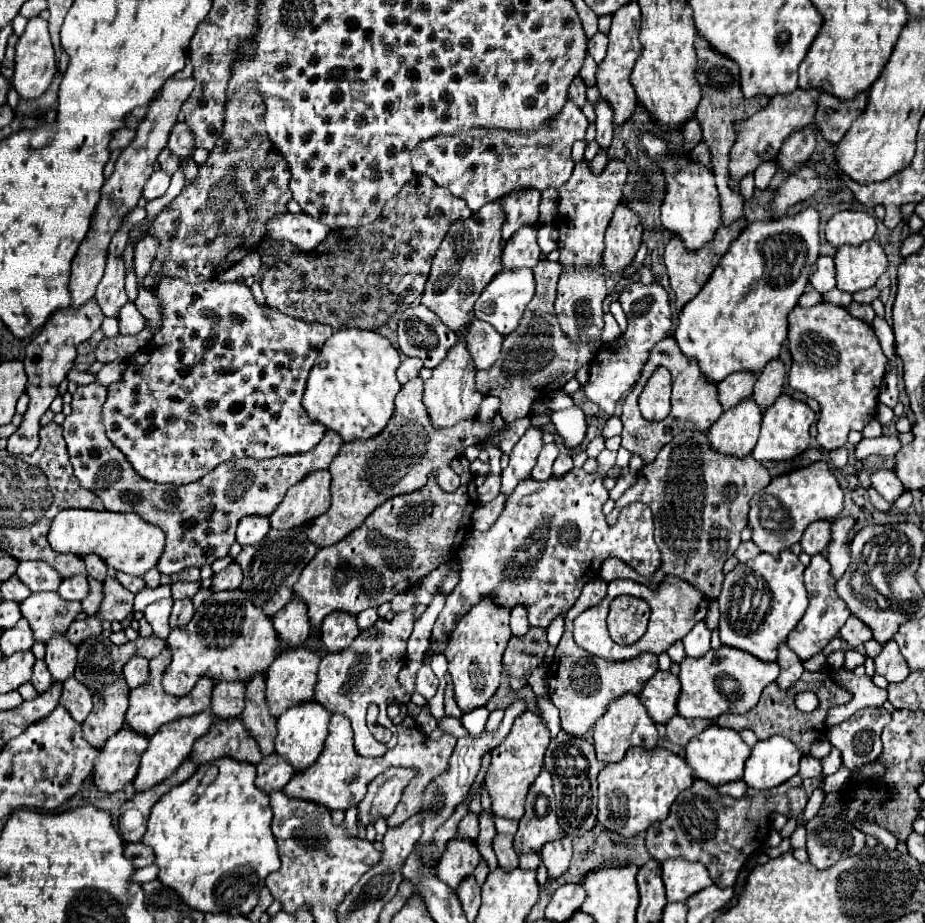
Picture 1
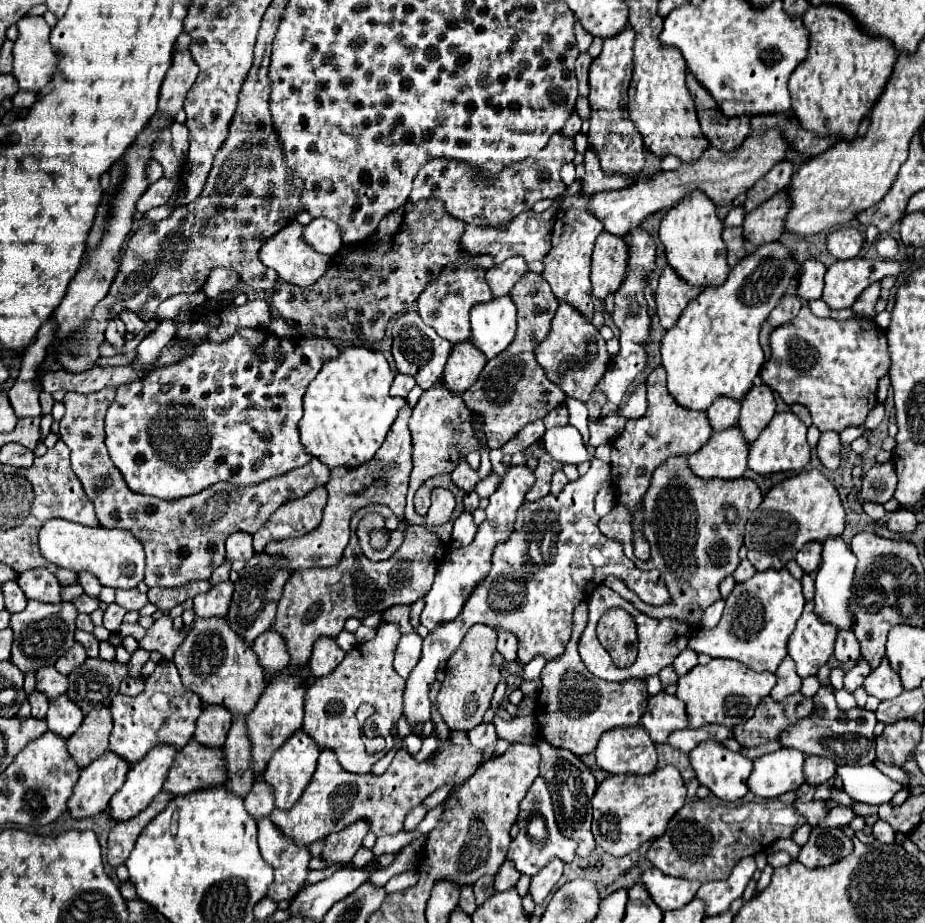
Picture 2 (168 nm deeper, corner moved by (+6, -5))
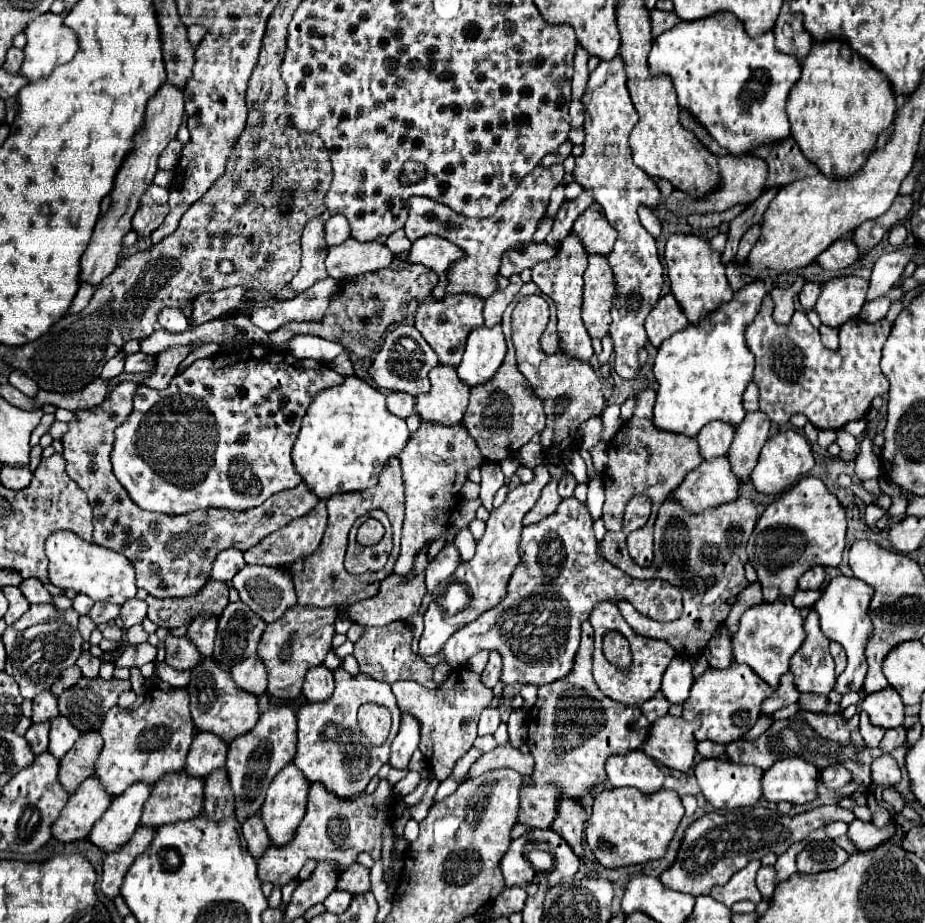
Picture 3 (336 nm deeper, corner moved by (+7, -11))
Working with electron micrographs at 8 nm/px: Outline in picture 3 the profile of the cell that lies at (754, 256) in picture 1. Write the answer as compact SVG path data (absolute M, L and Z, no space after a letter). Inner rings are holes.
M755 279L735 291L731 301L713 309L713 315L705 315L697 325L687 325L687 329L665 339L653 365L659 383L653 423L659 429L695 437L705 423L715 419L731 425L743 421L743 393L753 379L755 367L755 357L745 343L745 331L759 313L765 295L765 281Z

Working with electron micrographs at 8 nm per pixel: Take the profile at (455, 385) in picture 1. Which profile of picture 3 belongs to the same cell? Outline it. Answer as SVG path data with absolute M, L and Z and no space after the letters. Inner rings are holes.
M421 423L419 429L409 437L407 447L399 455L405 481L405 523L401 539L401 555L395 563L393 573L405 575L411 569L415 553L427 543L435 541L449 521L449 513L461 503L459 489L467 479L471 467L481 465L485 459L479 447L473 443L469 431L457 423L455 427L443 427L439 423Z

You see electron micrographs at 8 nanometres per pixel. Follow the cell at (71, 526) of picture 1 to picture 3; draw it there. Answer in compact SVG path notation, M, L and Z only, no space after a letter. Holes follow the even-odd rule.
M73 531L51 533L45 541L45 553L49 559L49 581L61 589L73 589L89 595L93 601L109 601L115 605L125 603L137 593L135 567L131 567L127 557L107 547L99 547L97 543L87 543Z

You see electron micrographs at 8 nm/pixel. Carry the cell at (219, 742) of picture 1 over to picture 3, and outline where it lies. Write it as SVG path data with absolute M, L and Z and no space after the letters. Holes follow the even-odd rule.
M185 771L163 775L143 807L141 825L161 827L199 815L203 811L203 783L205 779L191 779Z

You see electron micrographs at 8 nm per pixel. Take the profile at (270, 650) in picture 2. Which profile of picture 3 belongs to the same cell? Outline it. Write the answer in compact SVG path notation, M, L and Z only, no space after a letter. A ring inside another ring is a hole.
M259 657L237 663L231 669L231 675L233 675L237 687L241 687L253 695L263 695L267 689L267 667Z

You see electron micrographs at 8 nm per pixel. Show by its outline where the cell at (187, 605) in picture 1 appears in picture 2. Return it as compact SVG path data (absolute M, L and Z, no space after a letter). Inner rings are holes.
M162 615L158 621L154 621L154 625L146 631L146 635L138 641L140 649L152 653L158 651L164 659L172 661L174 651L178 649L178 645L184 641L186 637L186 629L174 629L172 627L172 619L168 615Z

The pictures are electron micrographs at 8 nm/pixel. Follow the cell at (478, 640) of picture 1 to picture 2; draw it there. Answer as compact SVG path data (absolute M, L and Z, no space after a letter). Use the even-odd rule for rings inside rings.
M474 625L460 649L446 663L446 679L436 695L436 709L450 731L470 731L482 723L486 709L490 707L492 693L500 681L500 669L492 665L492 653L496 651L496 631L488 625Z

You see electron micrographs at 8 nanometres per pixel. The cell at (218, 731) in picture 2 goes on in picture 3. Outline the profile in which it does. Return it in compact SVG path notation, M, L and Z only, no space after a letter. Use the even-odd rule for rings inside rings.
M199 731L187 755L187 773L195 777L207 777L211 771L223 767L227 759L227 747L229 745L225 745L223 739L219 739L217 735L211 735L209 731Z

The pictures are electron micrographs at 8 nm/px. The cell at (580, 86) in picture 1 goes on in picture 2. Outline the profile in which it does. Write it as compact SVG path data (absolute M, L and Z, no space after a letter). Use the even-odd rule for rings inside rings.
M572 113L572 117L566 121L566 125L564 125L562 133L566 133L566 137L574 137L574 135L578 135L580 127L582 127L582 121L580 121L578 113Z

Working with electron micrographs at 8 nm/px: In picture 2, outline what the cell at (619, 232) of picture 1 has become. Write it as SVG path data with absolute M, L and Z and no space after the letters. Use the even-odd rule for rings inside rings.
M600 233L596 239L596 247L592 253L592 295L604 303L604 299L614 293L626 273L628 249L624 239L612 237L610 233Z

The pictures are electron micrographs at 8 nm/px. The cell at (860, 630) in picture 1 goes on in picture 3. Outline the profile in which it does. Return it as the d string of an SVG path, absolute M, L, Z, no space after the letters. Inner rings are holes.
M835 641L831 643L831 655L835 659L835 673L841 675L845 669L845 663L847 663L847 655L845 655L843 647L839 647L839 643L835 643Z

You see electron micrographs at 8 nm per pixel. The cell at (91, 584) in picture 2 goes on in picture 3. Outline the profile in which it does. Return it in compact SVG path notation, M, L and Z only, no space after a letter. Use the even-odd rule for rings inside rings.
M77 595L77 597L73 599L73 609L75 609L79 615L87 615L91 607L93 607L93 599L87 599L87 595Z

